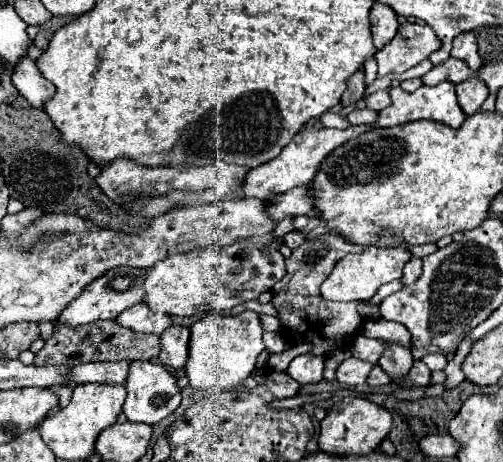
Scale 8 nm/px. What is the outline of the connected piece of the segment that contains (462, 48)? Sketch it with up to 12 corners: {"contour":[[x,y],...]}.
{"contour":[[474,32],[456,36],[450,54],[464,60],[468,68],[478,70],[478,56]]}

